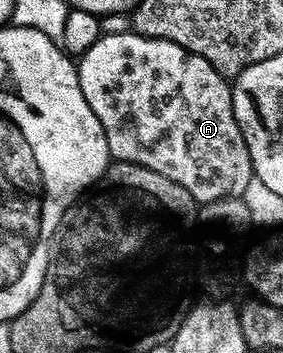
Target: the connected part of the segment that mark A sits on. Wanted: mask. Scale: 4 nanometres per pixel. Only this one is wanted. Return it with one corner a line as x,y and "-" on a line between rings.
105,32
102,33
99,40
95,40
95,44
91,44
91,48
87,48
84,54
80,55
77,62
77,75
79,76
79,88
83,88
83,96
87,96
87,104
91,104
91,112
95,112
95,116
99,116
99,124
103,124
110,159
139,164
143,168
151,168
155,172
159,172
159,176
167,176
167,180
175,180
175,184
179,184
183,188
187,188
187,192
191,192
193,201
198,204
223,200
224,198
242,197
245,189
254,178
251,156
247,152
243,132
235,120
233,92
230,83
218,70
211,68
211,64
207,64
207,60
203,60
203,56
195,56
171,40
148,38
132,32
126,32
126,34

